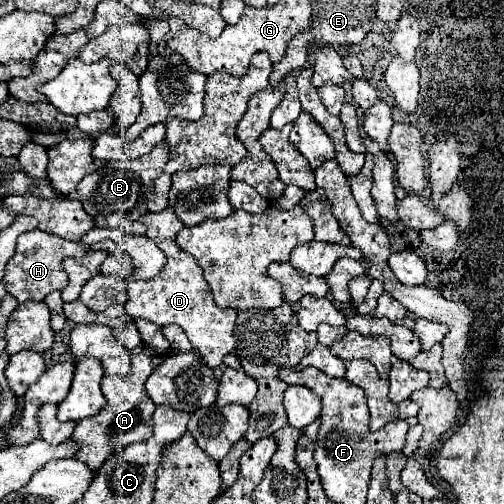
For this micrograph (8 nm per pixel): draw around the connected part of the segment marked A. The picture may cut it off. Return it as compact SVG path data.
M143 343L131 351L131 371L127 377L103 377L101 391L107 399L107 405L99 411L97 417L89 417L77 423L73 439L79 443L79 453L75 459L87 463L89 469L97 471L109 453L119 451L121 447L127 447L135 441L147 441L153 435L151 415L155 411L155 403L145 391L145 381L155 371L155 367L163 363L165 357L165 353L159 353L157 349Z

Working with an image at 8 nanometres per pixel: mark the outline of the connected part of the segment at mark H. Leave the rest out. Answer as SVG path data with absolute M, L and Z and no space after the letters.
M33 229L25 235L19 235L17 251L9 259L9 263L5 267L5 277L1 279L1 283L5 283L7 293L11 293L19 303L25 303L29 299L43 301L47 293L51 293L55 289L59 291L61 287L65 287L67 284L68 277L61 264L65 259L65 255L78 254L78 257L82 257L86 252L87 247L83 243L65 241L65 239L49 235L45 231Z

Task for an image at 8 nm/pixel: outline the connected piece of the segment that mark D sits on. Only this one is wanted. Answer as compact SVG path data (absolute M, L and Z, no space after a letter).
M167 207L159 213L147 213L145 217L141 217L141 223L147 227L147 237L153 239L161 251L167 257L167 263L163 265L161 273L153 279L147 281L139 281L135 277L129 279L129 299L125 303L127 313L133 319L147 319L153 321L157 325L171 325L177 323L189 337L189 341L193 343L193 347L197 349L197 353L205 359L205 363L211 369L217 369L223 361L223 357L227 353L233 351L235 347L235 337L233 337L233 327L235 327L235 319L237 319L237 311L233 309L219 309L215 307L213 295L209 291L209 285L203 277L201 267L197 265L197 261L181 251L175 243L177 233L185 227L177 215Z

